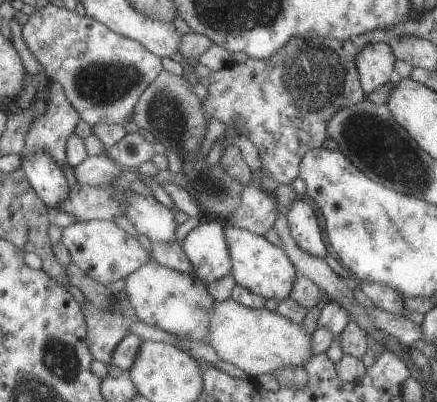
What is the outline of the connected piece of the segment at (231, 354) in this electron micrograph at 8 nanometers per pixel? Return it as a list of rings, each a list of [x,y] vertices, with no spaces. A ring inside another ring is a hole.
[[[233,299],[223,302],[217,301],[215,309],[209,311],[209,345],[221,360],[235,365],[253,379],[264,373],[274,375],[277,369],[289,367],[289,365],[305,366],[307,359],[313,354],[312,335],[305,331],[302,324],[295,324],[291,319],[279,315],[276,311],[264,308],[252,309]]]

